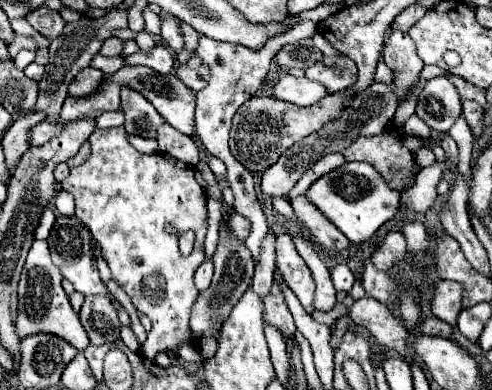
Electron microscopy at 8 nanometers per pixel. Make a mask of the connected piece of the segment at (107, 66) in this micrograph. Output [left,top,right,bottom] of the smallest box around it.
[92,57,124,73]

